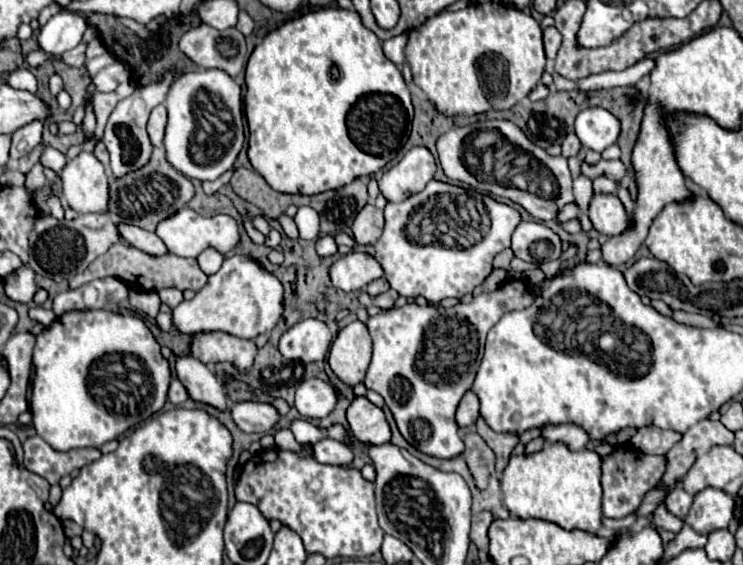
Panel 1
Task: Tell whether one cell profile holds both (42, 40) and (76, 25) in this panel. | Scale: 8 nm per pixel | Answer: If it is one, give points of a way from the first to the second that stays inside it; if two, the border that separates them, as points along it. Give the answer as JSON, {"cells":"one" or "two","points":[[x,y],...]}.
{"cells":"one","points":[[54,28]]}

